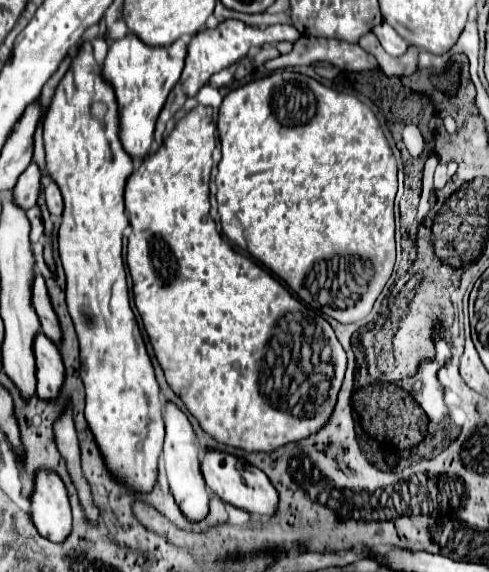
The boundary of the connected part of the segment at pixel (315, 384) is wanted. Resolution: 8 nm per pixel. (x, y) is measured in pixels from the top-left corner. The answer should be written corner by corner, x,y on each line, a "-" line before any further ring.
197,105
193,111
189,111
175,125
173,133
169,137
165,137
159,151
155,155
147,157
143,161
143,165
137,171
133,171
133,175
129,177
129,183
125,187
125,207
127,207
133,231
129,235
127,267
129,267
131,281
133,281
135,307
143,319
143,327
149,335
155,357
157,357
173,393
185,403
189,413
199,421
201,429
205,433
209,433
215,441
219,441
223,445
231,445
235,449
245,449
245,451
255,451
255,453
271,453
287,443
301,441
301,439
315,435
317,431
321,431
321,427
325,427
329,423
329,417
337,403
337,391
345,377
347,353
341,347
341,343
337,341
331,325
321,315
317,315
315,311
305,307
299,299
295,299
269,271
265,271
251,257
245,257
245,255
237,253
235,249
231,249
231,245
227,241
223,241
221,233
215,229
215,221
209,215
209,209
211,209
211,205
209,205
209,175
211,175
211,167
213,167
211,153
215,149
215,131
217,131
217,127
213,123
213,109

